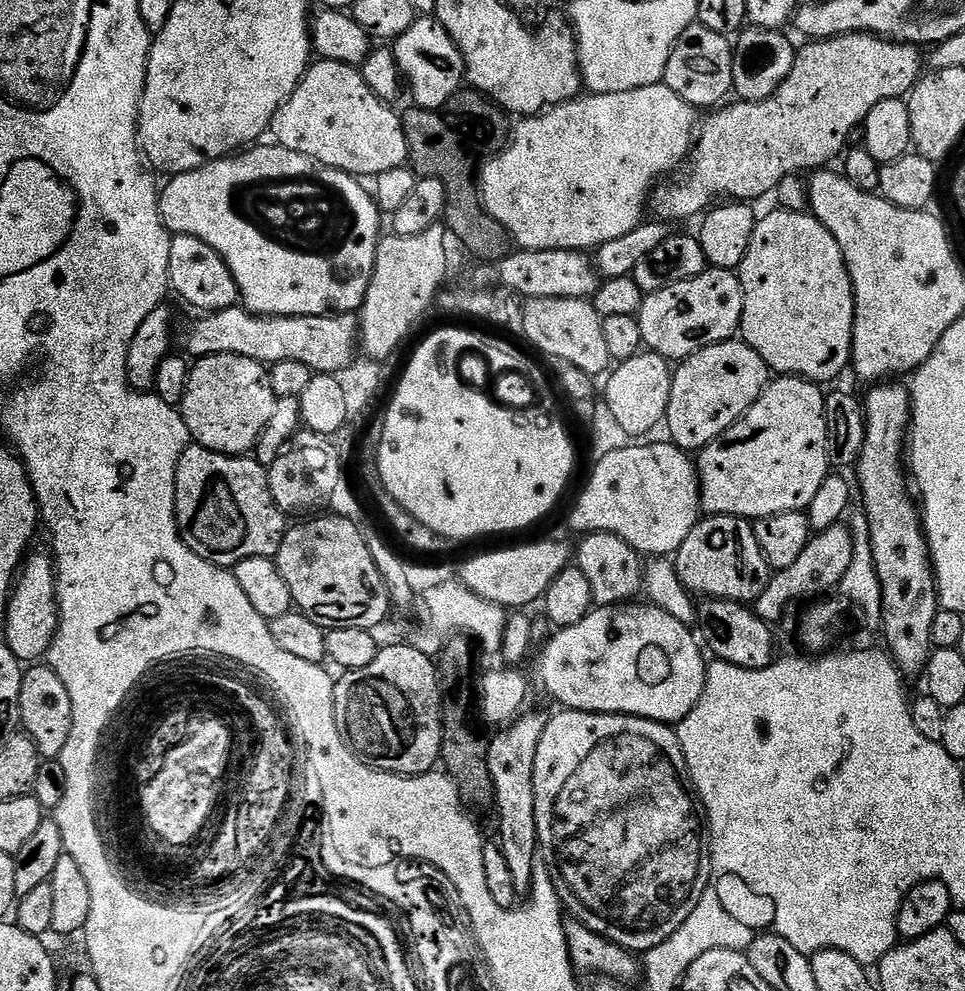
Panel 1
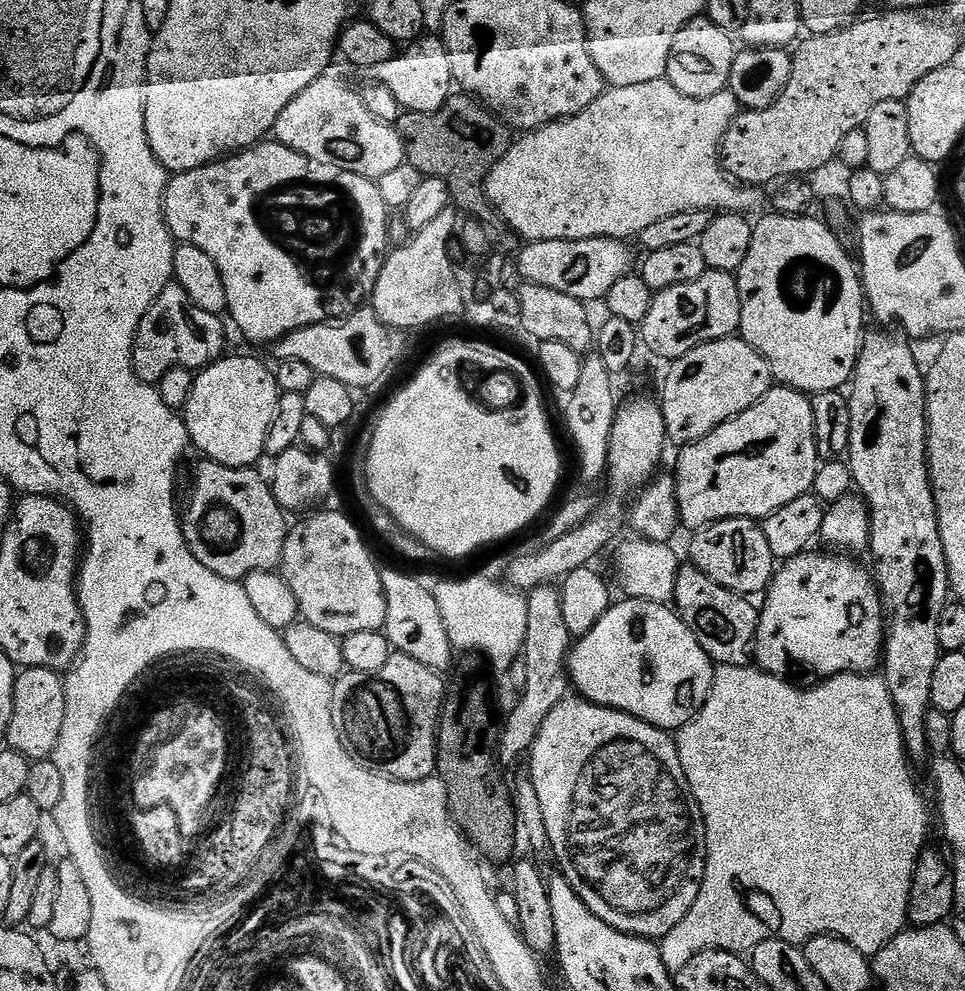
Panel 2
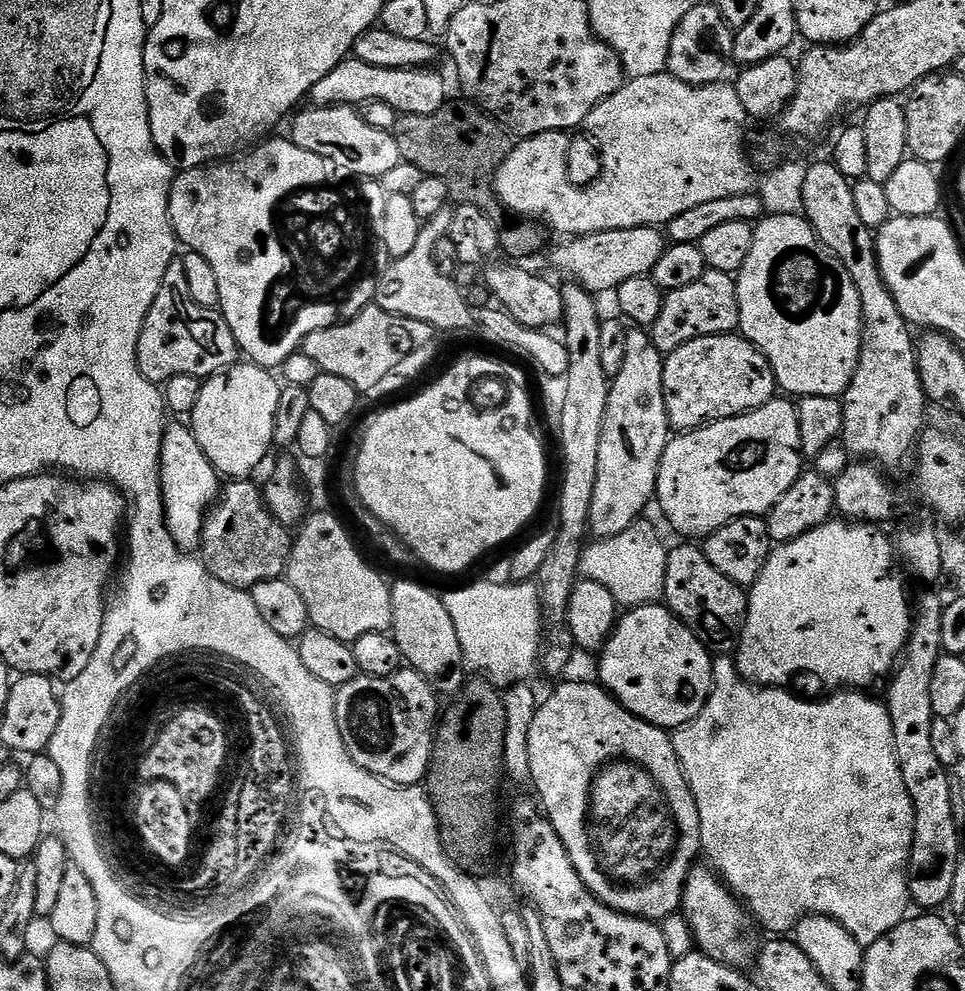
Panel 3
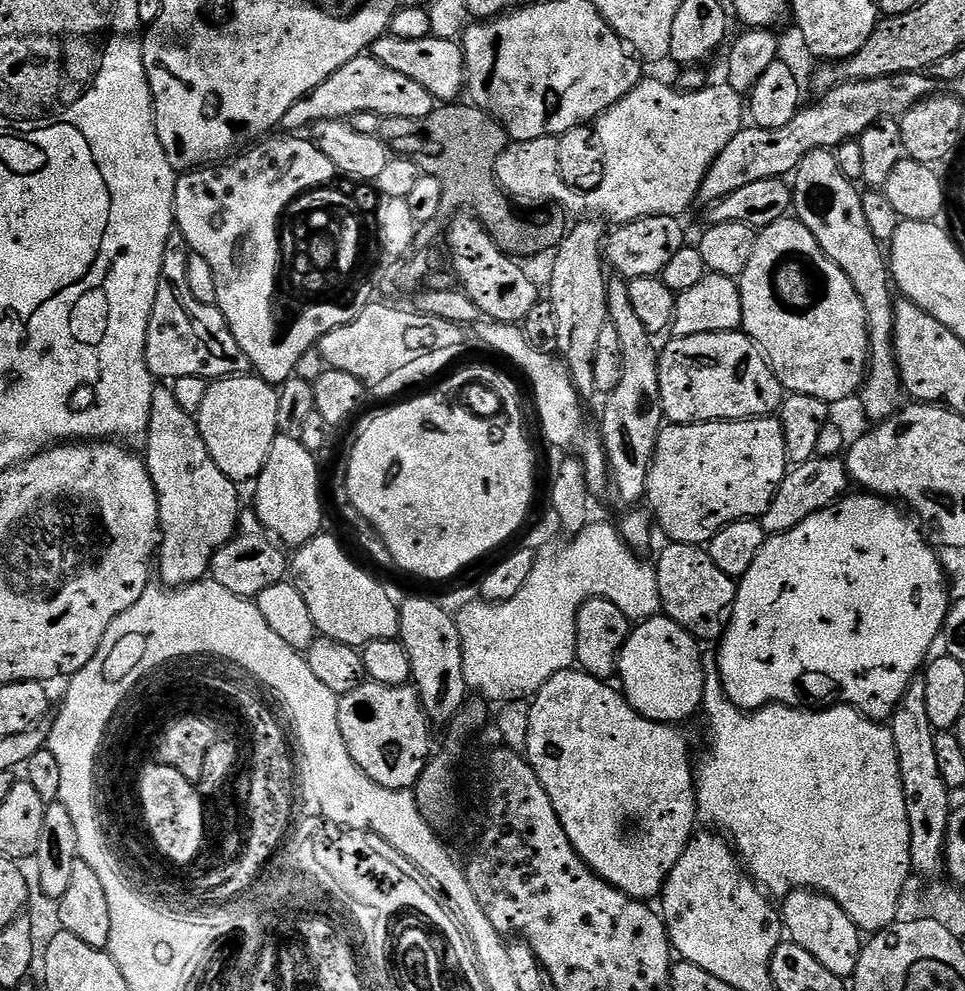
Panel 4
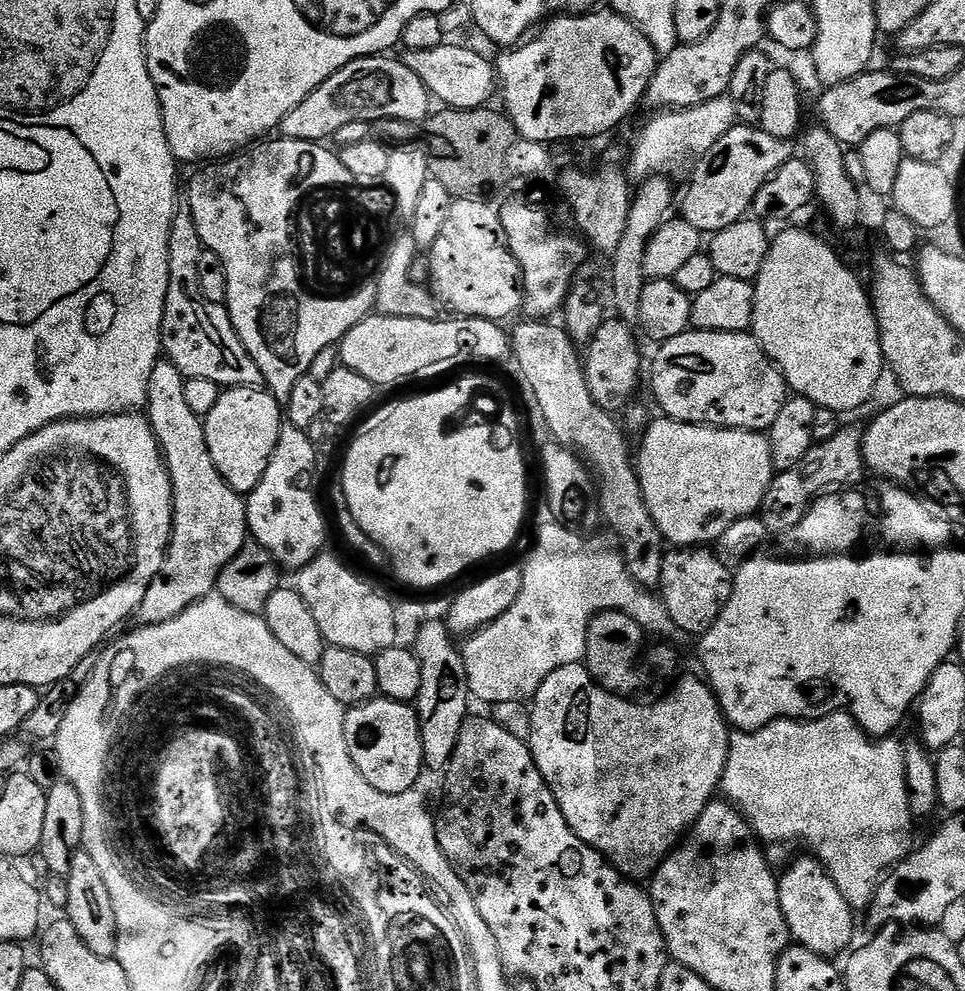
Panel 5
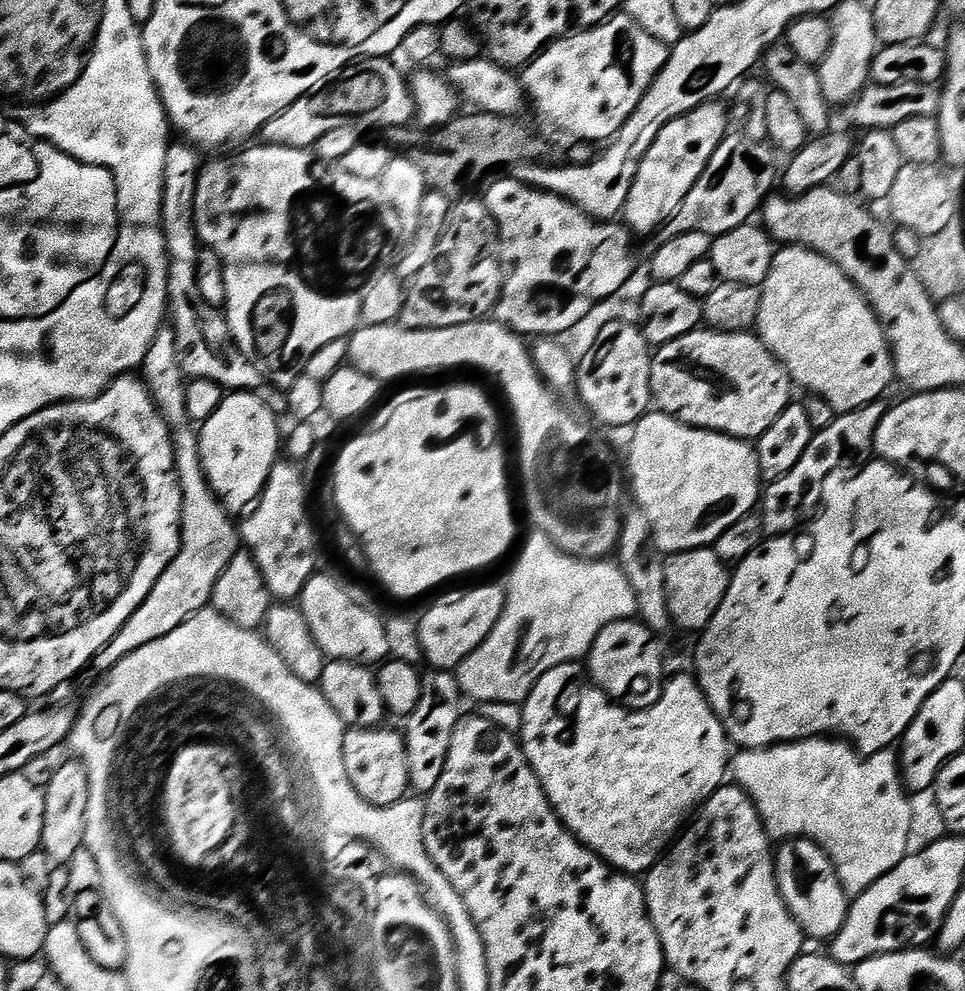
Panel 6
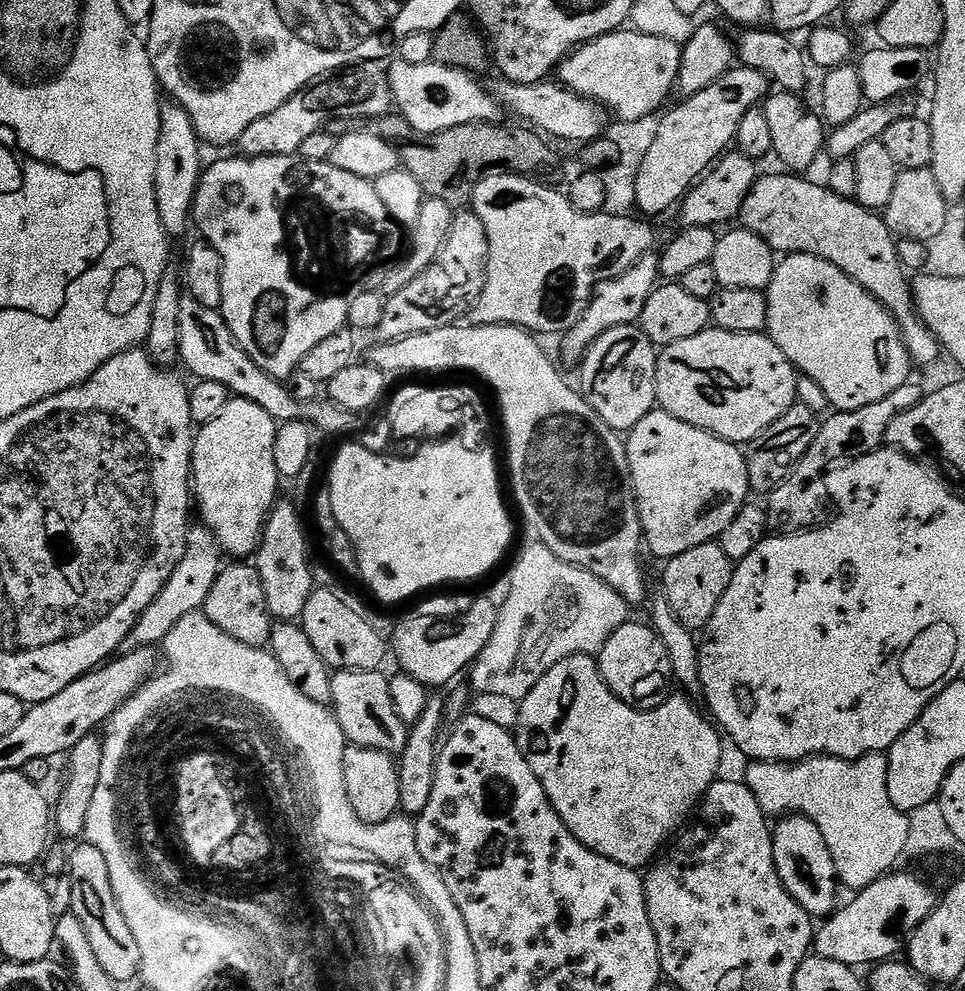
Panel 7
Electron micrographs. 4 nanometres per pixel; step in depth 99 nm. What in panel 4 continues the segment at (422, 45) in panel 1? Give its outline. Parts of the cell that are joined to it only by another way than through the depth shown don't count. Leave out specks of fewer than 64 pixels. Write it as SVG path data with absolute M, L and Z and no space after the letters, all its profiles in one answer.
M365 54L346 62L342 70L330 74L322 86L318 86L309 96L304 96L290 110L286 110L286 118L282 125L288 134L300 134L317 124L325 124L328 120L347 121L354 114L373 112L385 118L426 118L431 114L438 102L426 90L426 86L418 86L406 74L397 74L382 66L370 54Z

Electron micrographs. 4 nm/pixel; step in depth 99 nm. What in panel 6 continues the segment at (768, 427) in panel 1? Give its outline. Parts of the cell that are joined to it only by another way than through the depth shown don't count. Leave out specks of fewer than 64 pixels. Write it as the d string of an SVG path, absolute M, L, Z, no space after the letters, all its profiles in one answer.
M650 410L646 415L644 415L641 420L631 429L630 435L632 435L632 441L628 444L628 468L626 464L626 472L630 477L630 492L636 495L635 502L638 505L638 508L644 512L645 516L649 519L650 526L653 530L653 540L657 544L657 549L663 554L671 554L673 552L685 552L686 550L694 550L695 548L707 548L709 546L715 545L715 542L718 538L722 538L722 530L730 530L730 526L734 526L734 522L738 522L738 518L743 516L753 515L754 509L752 508L761 503L762 500L762 477L760 475L760 463L758 462L758 454L756 453L755 447L749 441L746 440L736 440L732 436L723 436L721 432L707 432L705 428L691 428L688 424L683 424L680 420L675 420L673 416L668 416L662 411L659 410Z

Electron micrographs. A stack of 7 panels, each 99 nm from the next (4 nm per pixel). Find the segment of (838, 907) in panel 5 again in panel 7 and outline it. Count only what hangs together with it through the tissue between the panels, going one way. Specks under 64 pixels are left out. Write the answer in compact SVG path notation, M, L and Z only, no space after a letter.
M789 814L775 821L772 828L772 845L774 846L774 866L782 886L813 918L827 918L836 911L836 888L838 881L834 870L834 858L830 858L830 846L822 838L822 830L810 822L810 818Z

